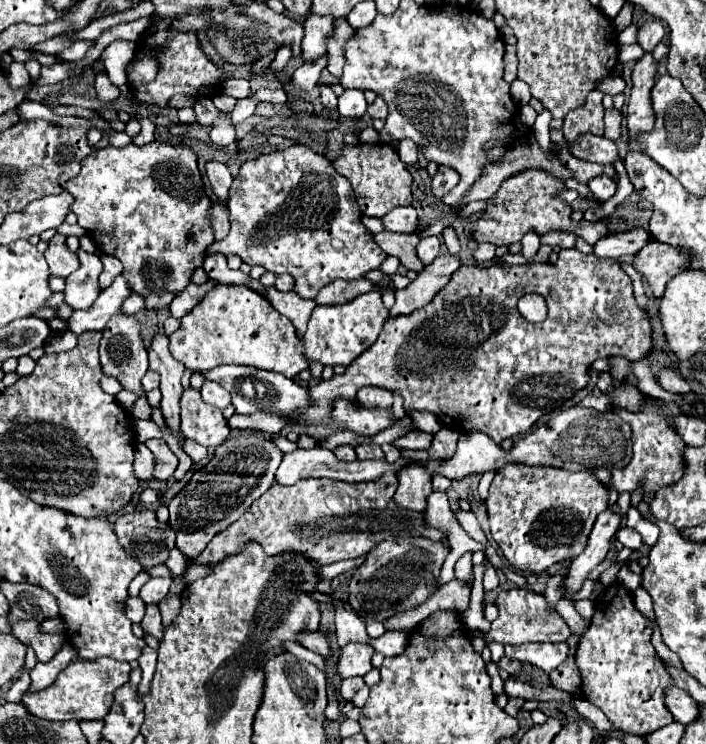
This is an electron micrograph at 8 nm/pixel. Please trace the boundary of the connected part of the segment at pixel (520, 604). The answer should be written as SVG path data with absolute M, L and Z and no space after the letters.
M508 589L500 591L496 597L496 607L500 611L498 619L492 621L492 629L488 633L488 639L498 641L502 645L520 645L528 641L566 641L570 637L570 629L564 623L560 615L550 615L546 601L540 593L528 591L528 589Z

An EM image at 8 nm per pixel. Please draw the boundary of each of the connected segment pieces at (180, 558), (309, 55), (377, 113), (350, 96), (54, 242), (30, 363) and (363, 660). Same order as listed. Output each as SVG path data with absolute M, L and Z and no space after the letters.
M174 549L174 551L170 553L170 559L168 559L168 563L166 563L166 567L168 567L170 573L172 573L172 577L178 577L178 575L186 569L186 565L188 565L188 559L186 559L178 549Z
M310 15L304 25L304 39L302 39L302 57L304 61L314 61L324 55L326 41L332 35L334 17L320 17Z
M376 97L376 101L368 107L368 115L372 119L386 119L388 117L388 107L384 105L384 99L382 97Z
M346 89L340 97L338 97L338 113L342 117L352 117L352 119L360 119L366 113L366 99L364 93L360 89Z
M58 233L50 239L50 243L44 251L44 257L50 267L50 275L62 277L62 279L66 279L72 271L76 271L80 267L78 257L74 253L70 253L66 247L66 237L58 235Z
M23 355L18 359L18 366L16 372L20 377L30 375L36 366L34 361L29 355Z
M350 643L350 645L342 647L340 655L338 655L338 675L342 679L366 675L372 669L372 665L370 665L372 653L374 653L374 649L364 643Z

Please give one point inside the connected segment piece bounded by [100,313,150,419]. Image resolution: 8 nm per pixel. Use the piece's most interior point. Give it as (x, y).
(122, 353)

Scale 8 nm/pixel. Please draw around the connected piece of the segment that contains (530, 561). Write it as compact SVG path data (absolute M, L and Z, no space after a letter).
M508 463L496 471L486 507L492 539L508 563L518 571L542 573L546 567L576 559L584 551L598 513L608 509L608 491L588 469L572 473Z

